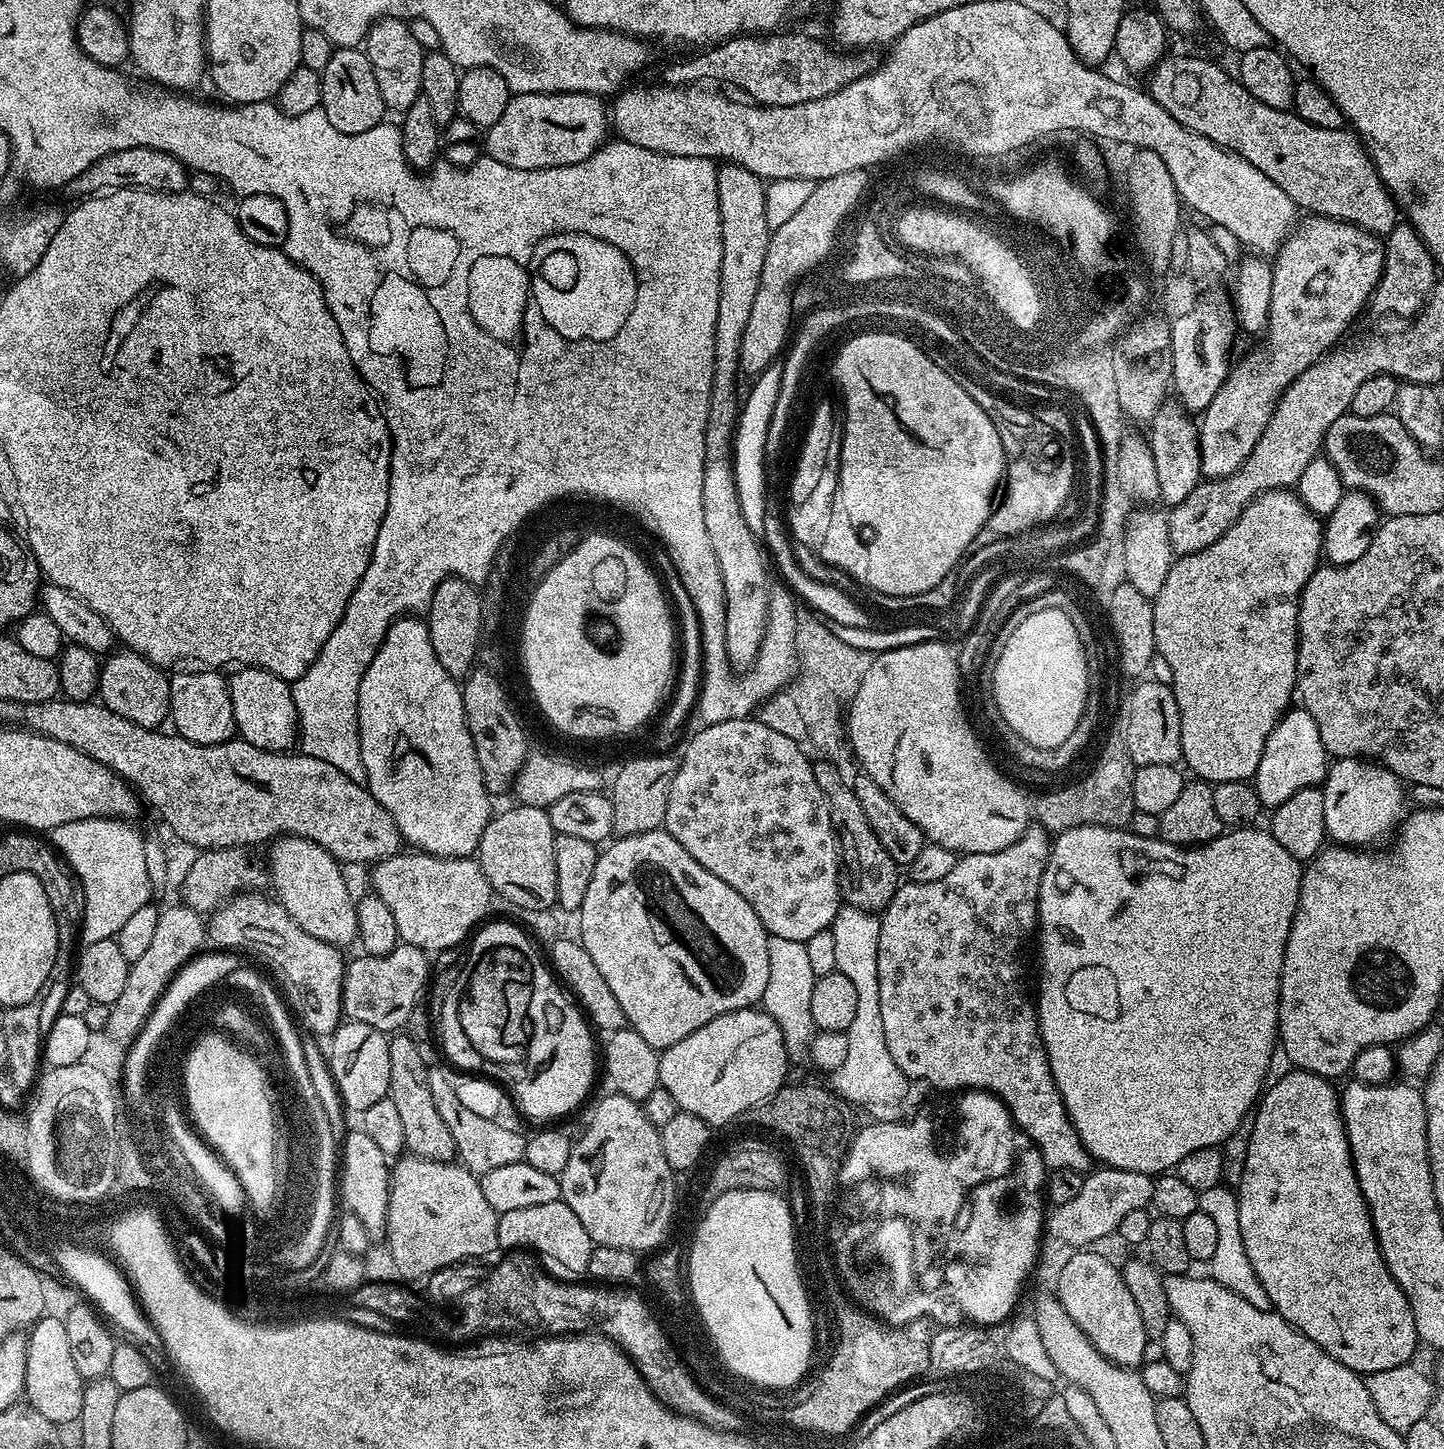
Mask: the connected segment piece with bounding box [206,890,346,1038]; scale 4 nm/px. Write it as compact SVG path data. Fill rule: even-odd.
M252 890L243 894L233 895L232 899L220 905L215 912L211 913L206 924L206 936L212 940L217 949L220 950L241 950L249 948L260 956L265 956L274 967L280 968L280 972L292 983L296 991L296 1000L300 1003L300 1016L309 1033L317 1037L331 1037L336 1027L342 1022L344 1007L342 1006L342 982L344 981L344 970L346 967L346 956L343 956L341 949L330 942L322 942L322 938L314 938L314 934L306 934L302 926L290 918L290 914L275 899L267 900L264 896L255 896L257 893Z

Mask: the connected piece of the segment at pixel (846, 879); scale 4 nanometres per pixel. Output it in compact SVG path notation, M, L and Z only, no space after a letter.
M820 758L812 765L814 778L822 794L826 794L826 806L830 806L832 823L838 826L838 843L840 846L840 895L845 905L861 908L867 912L879 913L894 898L896 889L902 883L901 869L890 858L890 854L878 842L874 830L862 814L862 802L855 787L843 779L831 763Z

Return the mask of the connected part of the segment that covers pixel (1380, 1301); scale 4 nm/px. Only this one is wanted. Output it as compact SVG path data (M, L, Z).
M1293 1070L1280 1081L1274 1081L1263 1093L1258 1107L1255 1109L1253 1133L1250 1134L1249 1153L1246 1154L1245 1169L1236 1192L1238 1202L1238 1222L1242 1226L1242 1242L1246 1245L1246 1258L1250 1258L1250 1266L1254 1266L1254 1274L1258 1274L1258 1282L1262 1282L1266 1294L1270 1294L1273 1309L1288 1324L1297 1328L1303 1336L1310 1338L1319 1348L1326 1350L1338 1362L1342 1362L1350 1370L1361 1374L1390 1370L1394 1366L1402 1366L1413 1359L1418 1337L1414 1326L1414 1314L1410 1310L1410 1302L1406 1294L1398 1286L1398 1282L1390 1274L1380 1253L1380 1243L1376 1240L1376 1231L1372 1225L1372 1215L1368 1212L1368 1204L1360 1189L1356 1171L1352 1165L1352 1152L1348 1149L1348 1135L1344 1129L1344 1114L1340 1111L1340 1092L1331 1079L1313 1072Z

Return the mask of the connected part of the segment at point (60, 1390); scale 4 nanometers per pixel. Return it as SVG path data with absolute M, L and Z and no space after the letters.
M45 1314L31 1325L27 1333L26 1376L23 1395L38 1414L50 1418L58 1426L79 1421L82 1410L82 1394L86 1381L78 1374L74 1366L74 1357L70 1355L70 1342L66 1339L66 1326L59 1315Z

